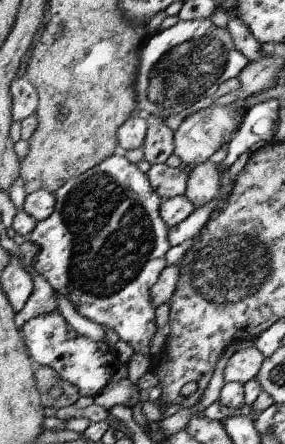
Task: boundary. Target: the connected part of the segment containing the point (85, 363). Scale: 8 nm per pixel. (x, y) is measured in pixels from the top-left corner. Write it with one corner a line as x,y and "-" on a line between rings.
58,310
28,320
21,336
31,360
37,366
50,366
62,380
76,386
82,397
96,397
111,382
120,363
107,342
94,342
78,334

